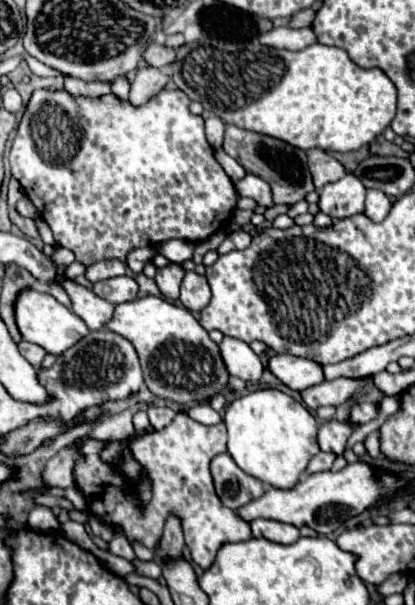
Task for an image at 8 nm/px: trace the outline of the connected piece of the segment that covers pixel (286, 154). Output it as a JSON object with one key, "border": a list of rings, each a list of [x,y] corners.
{"border":[[[225,124],[223,150],[229,156],[233,156],[245,168],[245,172],[257,174],[265,182],[271,184],[275,204],[295,204],[295,202],[303,200],[309,192],[315,190],[311,174],[307,170],[305,152],[299,150],[299,148],[293,148],[293,146],[289,148],[289,144],[285,144],[281,140],[275,140],[271,136],[265,136],[265,134],[241,130],[241,128],[233,126],[233,124]]]}

